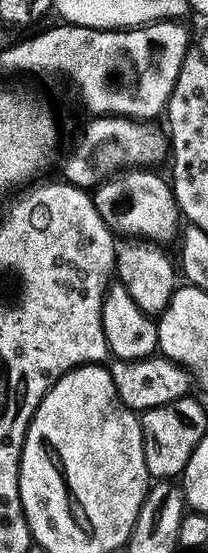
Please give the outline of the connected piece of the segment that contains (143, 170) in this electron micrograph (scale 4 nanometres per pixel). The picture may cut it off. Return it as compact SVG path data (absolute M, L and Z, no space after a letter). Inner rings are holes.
M126 167L123 173L101 182L93 190L96 211L104 219L106 226L115 234L126 239L145 239L155 243L173 242L180 233L180 214L174 202L174 191L169 180L166 181L150 167Z

